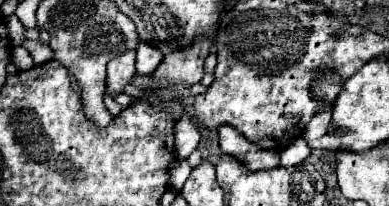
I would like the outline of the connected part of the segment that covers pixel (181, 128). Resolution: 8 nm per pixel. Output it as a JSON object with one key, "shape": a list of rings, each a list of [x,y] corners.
{"shape":[[[184,113],[180,121],[176,123],[176,151],[180,159],[186,159],[190,151],[196,151],[200,145],[202,133],[200,127],[196,125],[192,113]]]}

